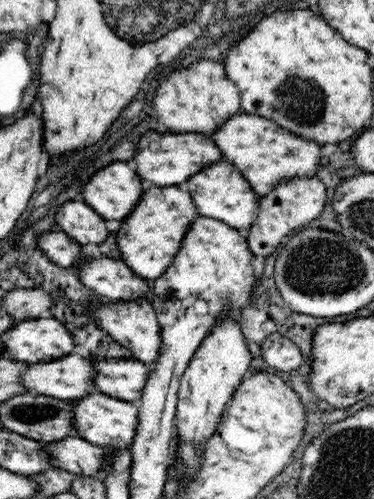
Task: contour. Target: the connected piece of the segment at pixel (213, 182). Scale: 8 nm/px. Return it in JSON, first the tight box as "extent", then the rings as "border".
{"extent":[184,160,260,230],"border":[[[221,160],[200,170],[185,182],[184,188],[191,193],[201,217],[209,217],[228,224],[231,228],[249,230],[259,216],[260,200],[252,184],[241,174],[236,165]]]}

